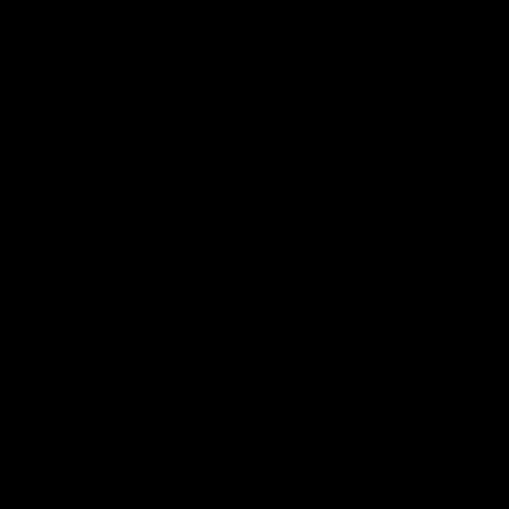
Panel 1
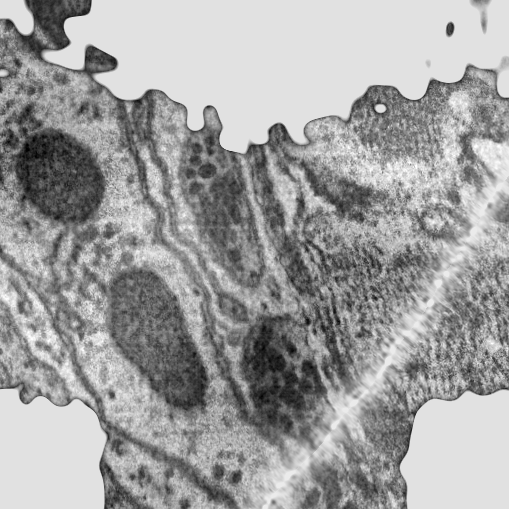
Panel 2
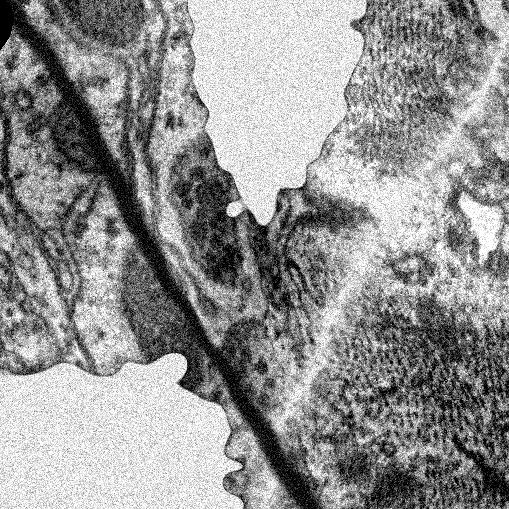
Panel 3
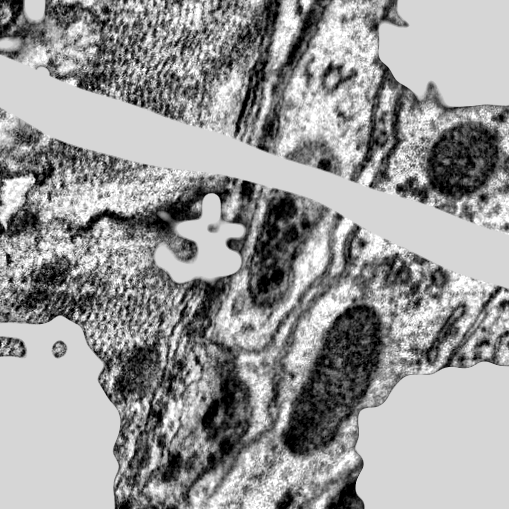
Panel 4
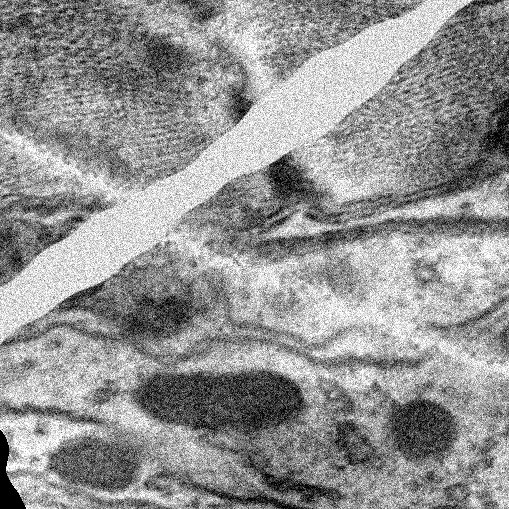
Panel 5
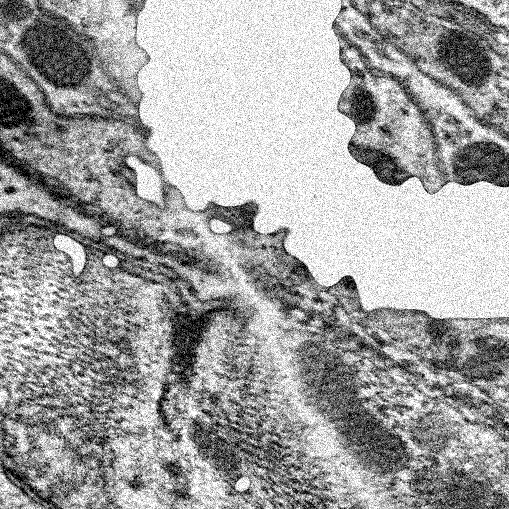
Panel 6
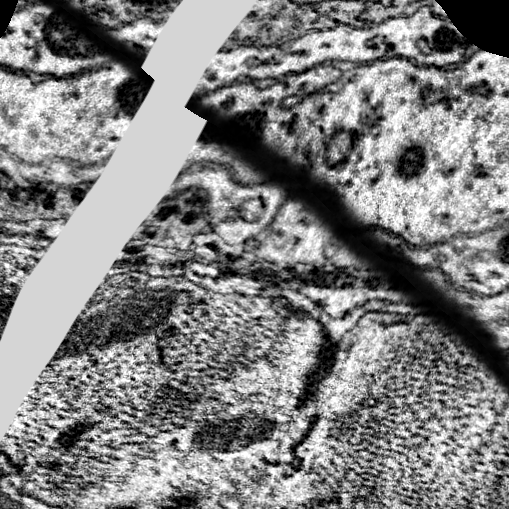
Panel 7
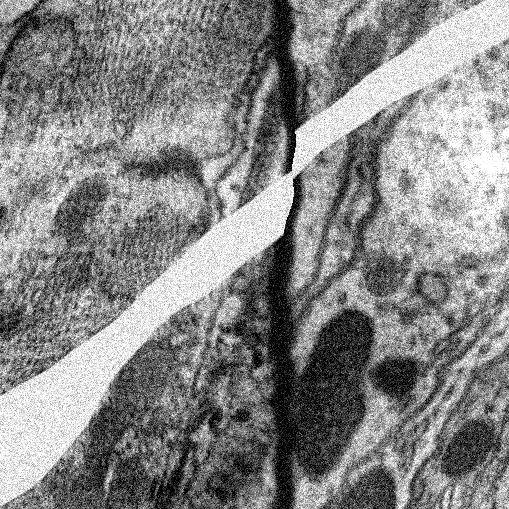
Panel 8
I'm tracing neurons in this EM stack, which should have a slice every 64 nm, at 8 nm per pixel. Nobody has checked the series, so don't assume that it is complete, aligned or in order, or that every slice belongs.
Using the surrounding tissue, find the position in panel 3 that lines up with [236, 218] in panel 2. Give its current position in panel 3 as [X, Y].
[217, 226]

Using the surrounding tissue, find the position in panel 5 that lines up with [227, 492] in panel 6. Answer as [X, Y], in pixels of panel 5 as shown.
[149, 29]

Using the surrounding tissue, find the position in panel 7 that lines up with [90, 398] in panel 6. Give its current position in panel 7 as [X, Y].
[358, 463]

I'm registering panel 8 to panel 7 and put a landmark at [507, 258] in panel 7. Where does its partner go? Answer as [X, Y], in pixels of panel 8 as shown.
[386, 20]

